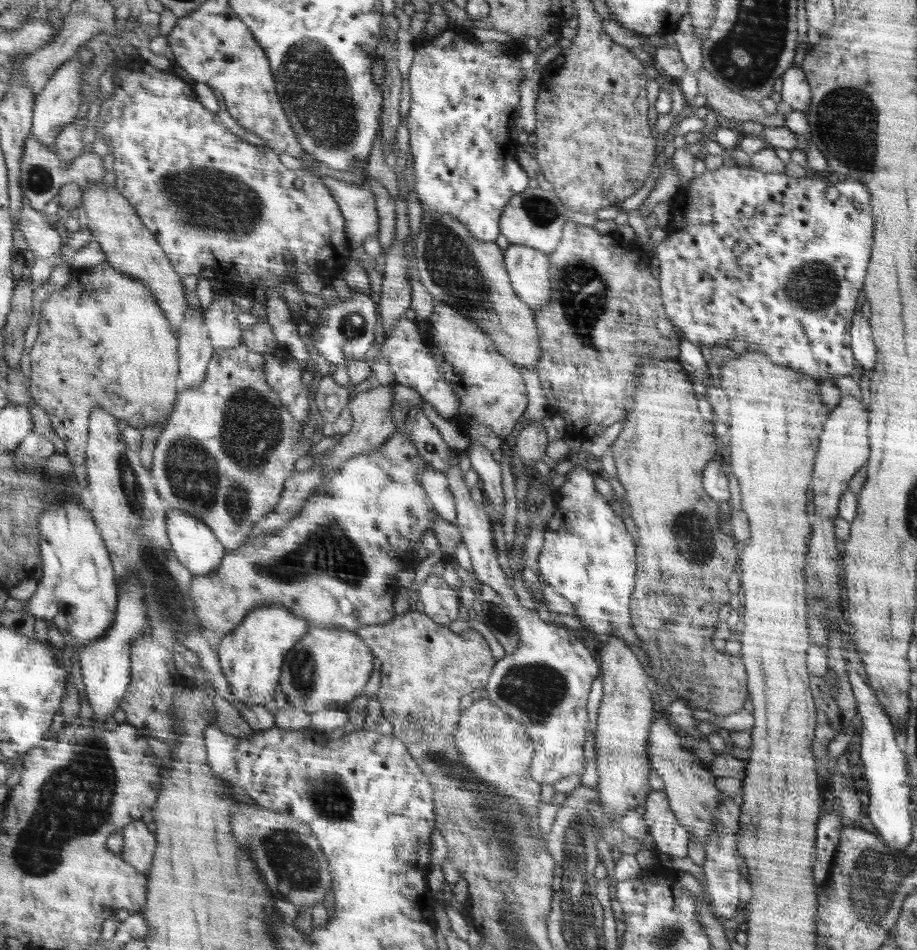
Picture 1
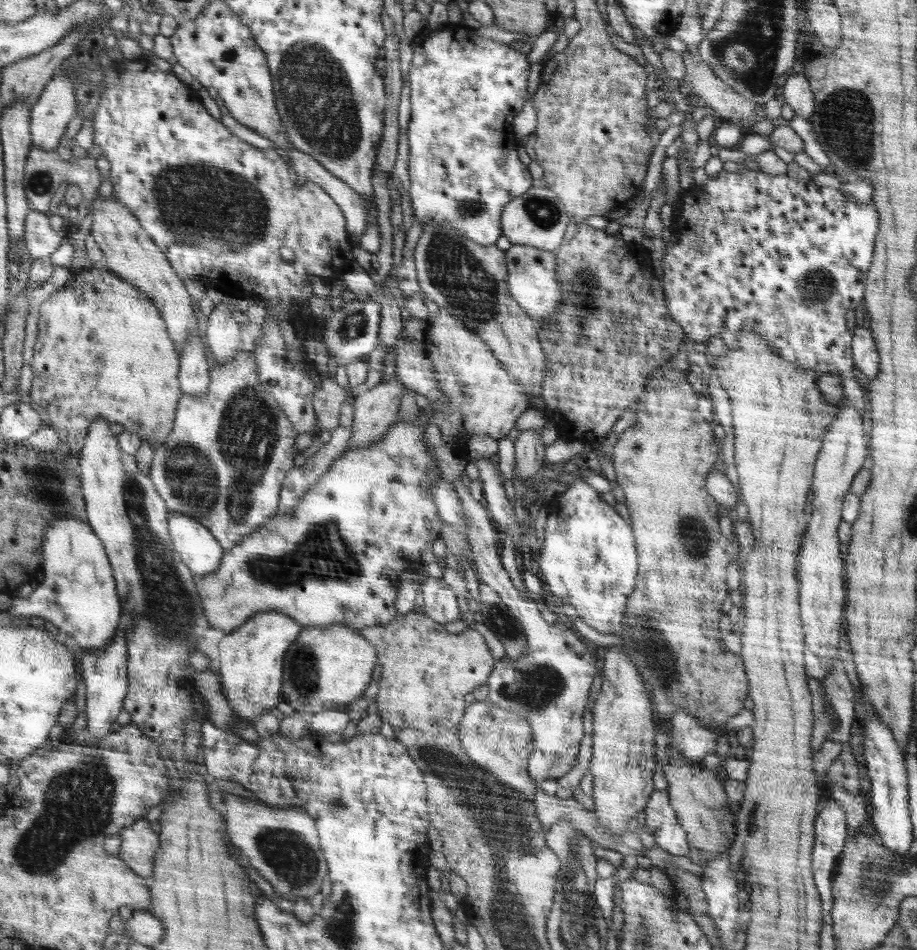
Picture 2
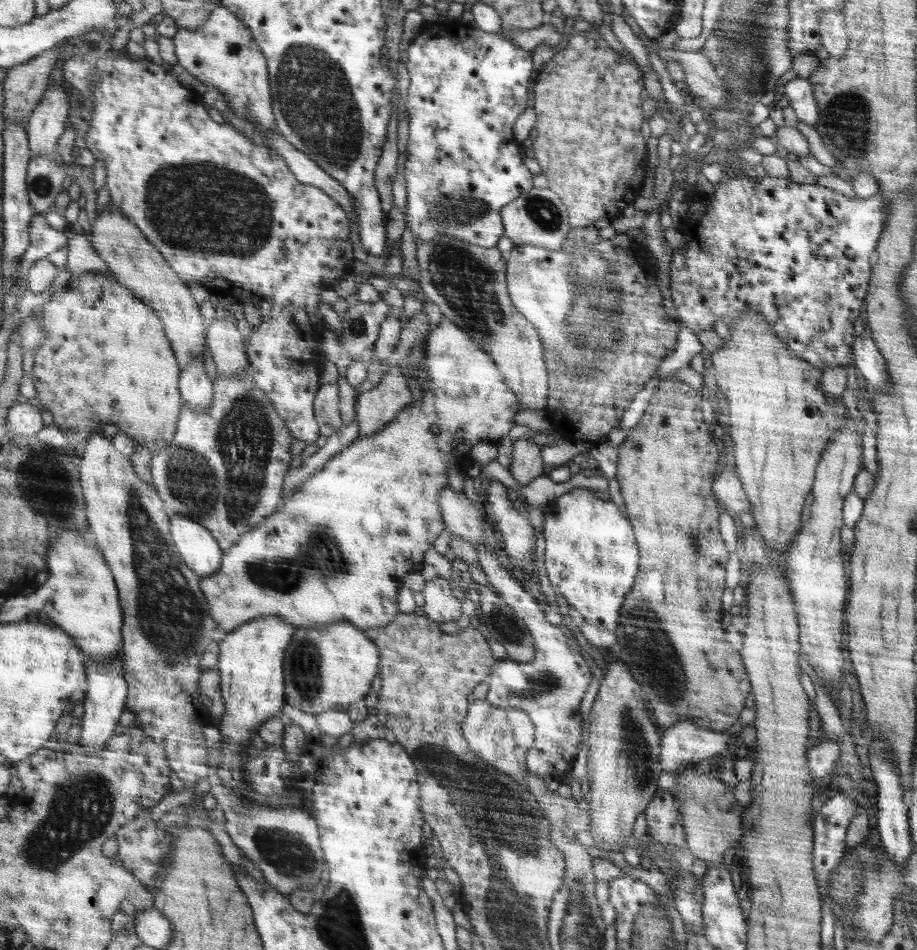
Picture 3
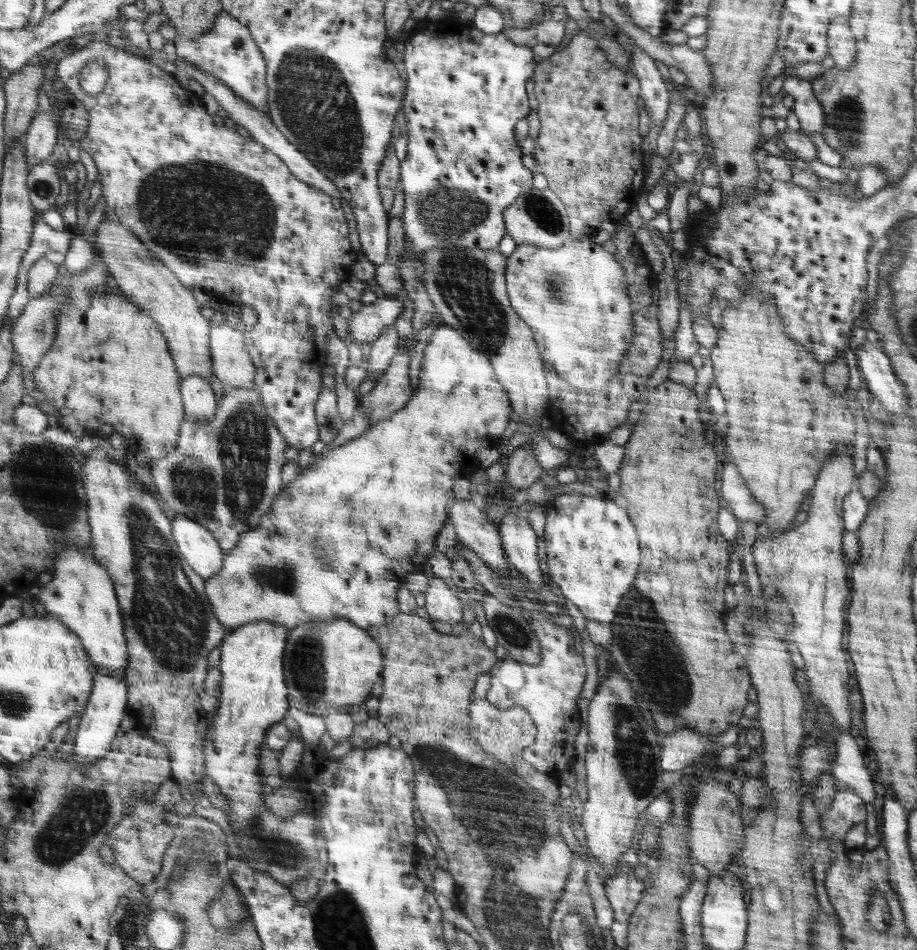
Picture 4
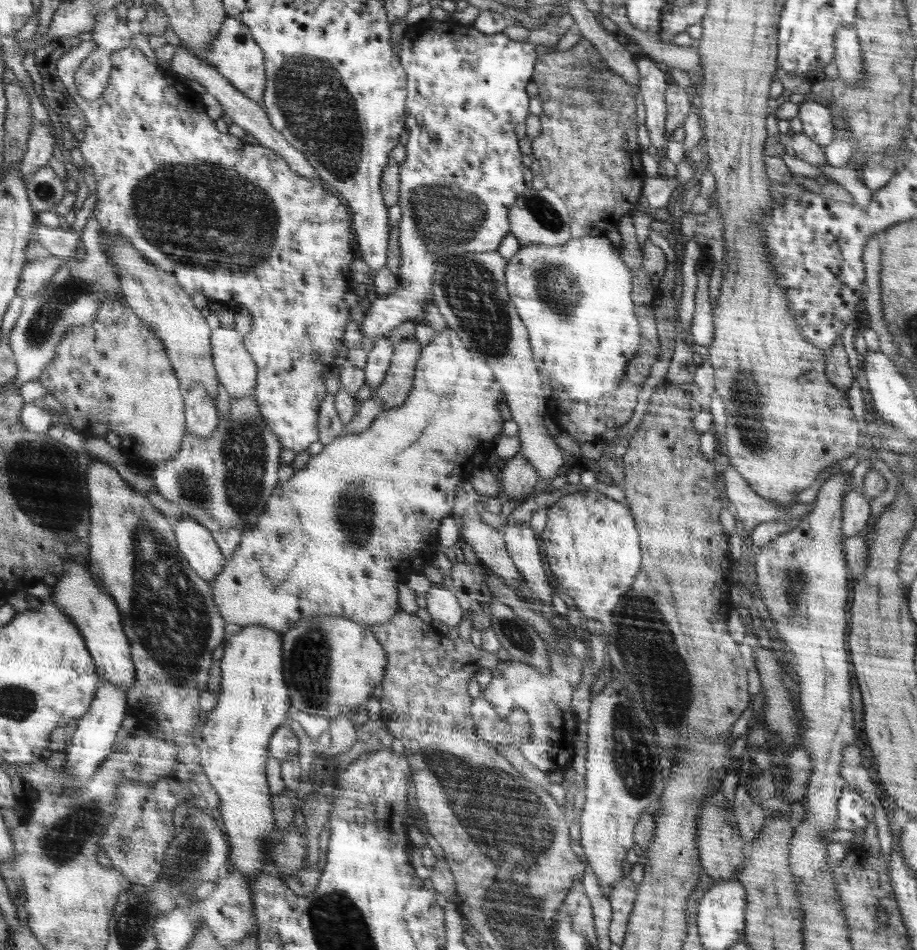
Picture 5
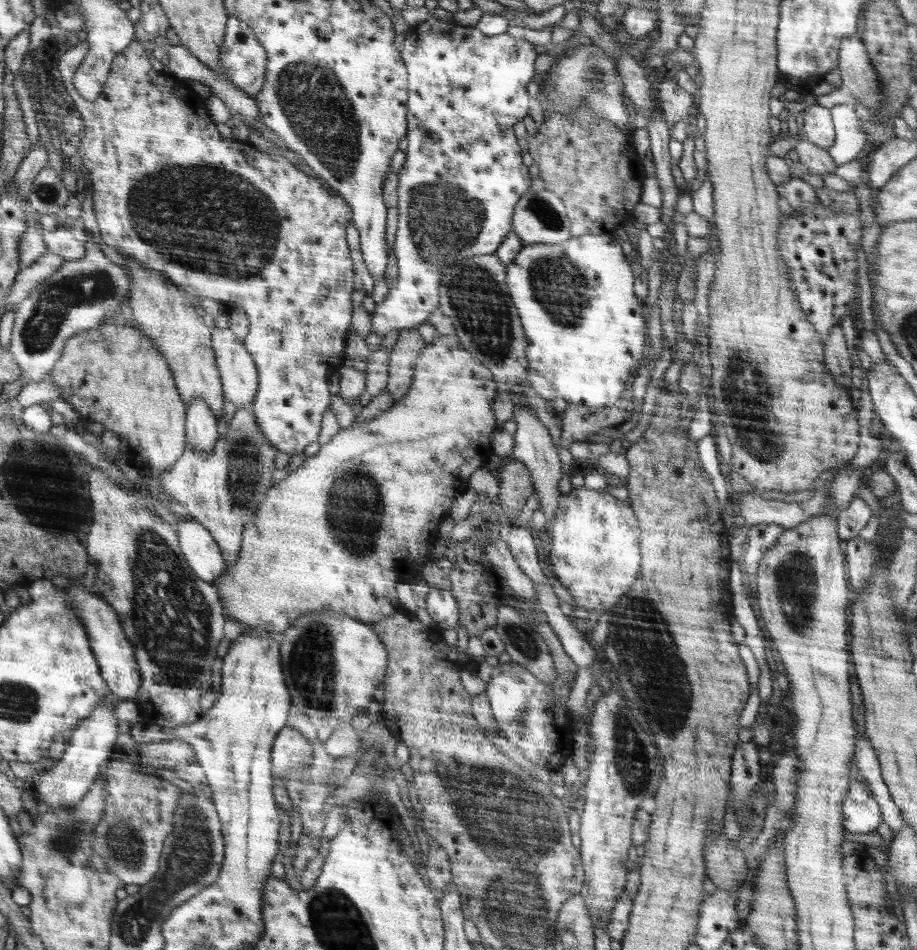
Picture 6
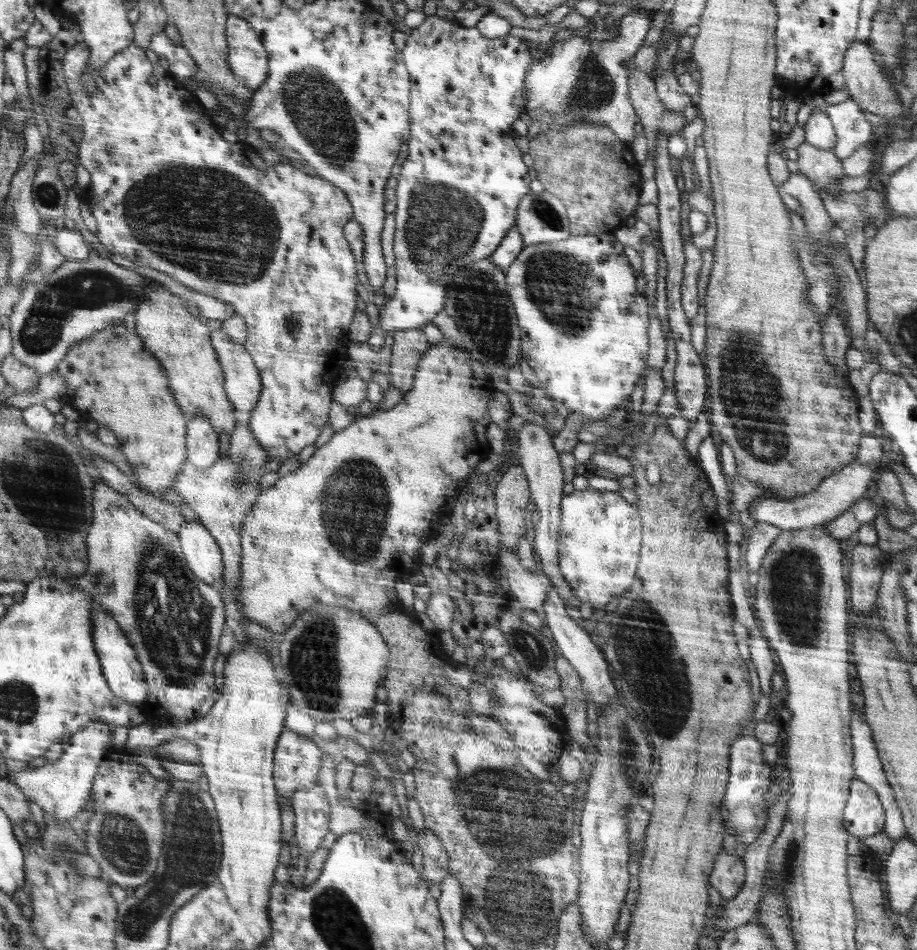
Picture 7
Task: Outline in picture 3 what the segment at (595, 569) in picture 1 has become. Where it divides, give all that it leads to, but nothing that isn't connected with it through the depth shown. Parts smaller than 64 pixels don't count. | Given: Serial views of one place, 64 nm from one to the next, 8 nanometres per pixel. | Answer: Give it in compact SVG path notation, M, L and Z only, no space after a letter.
M574 488L570 492L556 497L551 506L556 506L556 516L547 509L543 533L545 538L545 567L554 591L560 592L590 624L614 631L621 618L621 608L626 595L633 590L634 578L639 568L639 545L634 538L634 530L628 518L620 510L612 510L612 500L600 500L592 496L592 489Z

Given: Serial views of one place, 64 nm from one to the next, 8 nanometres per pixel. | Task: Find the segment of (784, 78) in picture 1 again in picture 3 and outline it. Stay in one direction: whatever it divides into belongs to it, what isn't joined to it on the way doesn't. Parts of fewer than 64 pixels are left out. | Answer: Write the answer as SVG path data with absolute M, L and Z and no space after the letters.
M797 76L786 82L784 85L784 96L789 100L789 105L794 108L794 112L802 124L812 126L820 118L820 108L816 95L813 92L813 85L805 77Z

